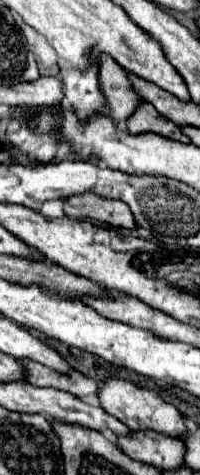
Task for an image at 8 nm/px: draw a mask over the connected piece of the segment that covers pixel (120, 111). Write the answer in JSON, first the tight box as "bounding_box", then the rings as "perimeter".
{"bounding_box":[100,56,144,124],"perimeter":[[[100,56],[100,84],[104,84],[104,94],[108,94],[108,108],[112,108],[112,118],[124,124],[144,98],[134,90],[132,80],[114,60]]]}

